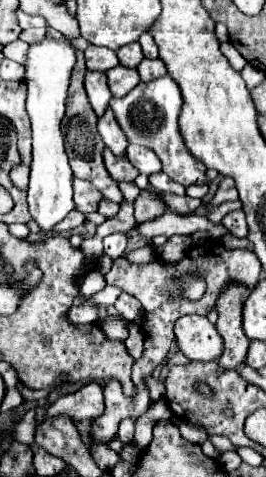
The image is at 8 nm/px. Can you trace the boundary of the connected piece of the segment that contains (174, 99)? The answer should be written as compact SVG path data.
M164 75L162 79L156 79L150 83L138 83L126 97L110 101L110 109L114 111L116 121L120 123L130 143L150 147L160 157L164 165L164 173L174 181L182 183L184 187L202 185L202 183L208 183L206 165L202 165L202 161L194 159L188 153L178 133L180 107L182 107L182 93L170 75Z

